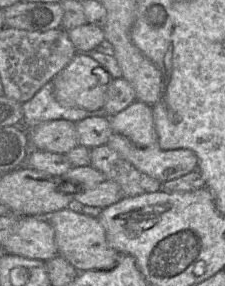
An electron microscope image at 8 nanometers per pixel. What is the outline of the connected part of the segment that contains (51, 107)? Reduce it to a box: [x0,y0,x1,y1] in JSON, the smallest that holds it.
[23,83,105,129]

